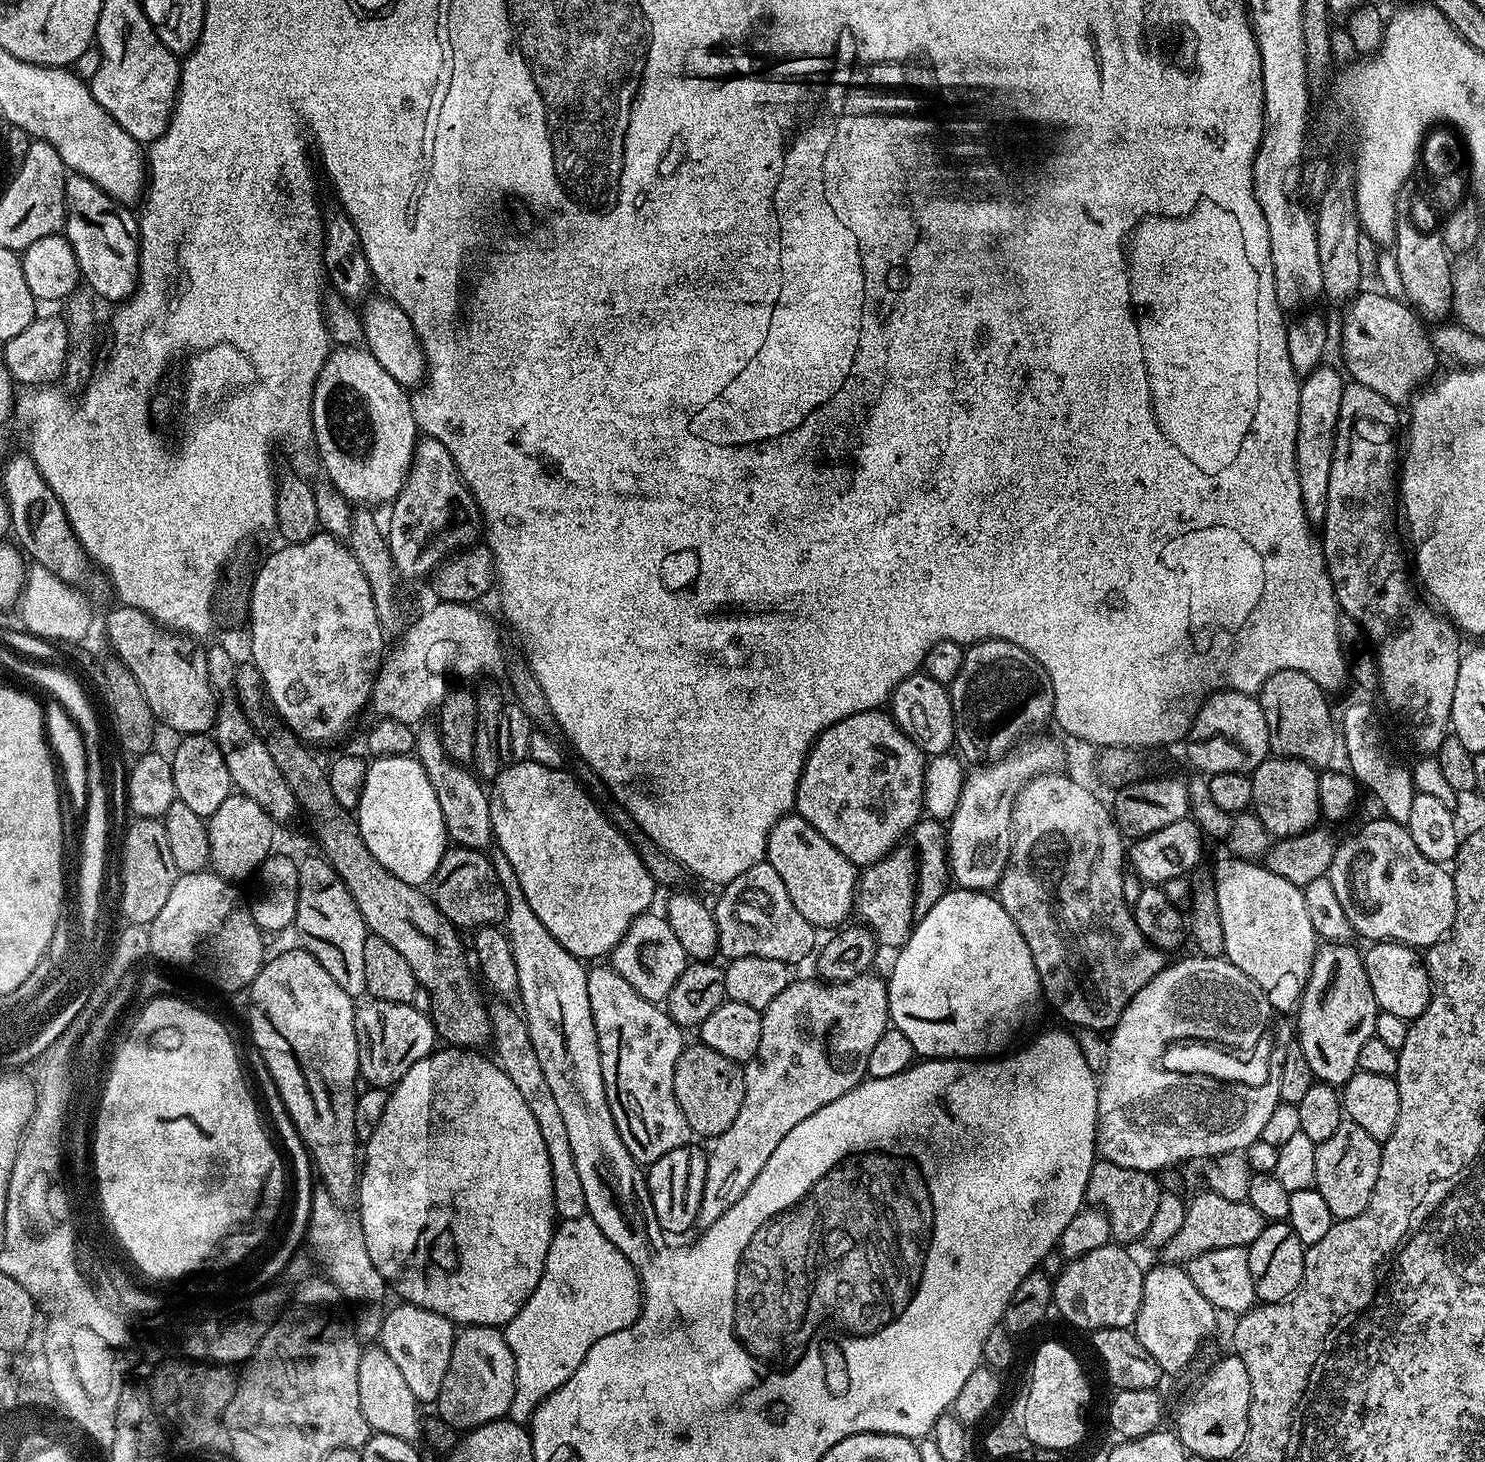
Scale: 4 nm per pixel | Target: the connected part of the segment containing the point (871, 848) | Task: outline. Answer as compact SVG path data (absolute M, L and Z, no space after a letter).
M884 710L842 718L812 743L796 791L795 811L857 866L887 856L925 815L926 754Z

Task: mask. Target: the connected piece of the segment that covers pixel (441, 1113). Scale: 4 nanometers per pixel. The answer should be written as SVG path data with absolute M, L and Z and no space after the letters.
M441 1047L415 1062L406 1074L391 1086L386 1111L382 1113L374 1134L370 1134L362 1148L362 1171L358 1176L358 1219L371 1261L378 1268L387 1287L393 1293L396 1291L401 1301L432 1309L457 1326L477 1324L500 1328L508 1325L514 1314L522 1310L530 1294L534 1294L534 1286L538 1286L538 1278L542 1278L546 1254L550 1250L552 1233L558 1223L558 1217L554 1206L550 1154L546 1154L546 1142L542 1142L538 1122L534 1122L530 1106L526 1106L518 1086L510 1082L507 1074L500 1069L499 1063L495 1059L487 1060L480 1055L484 1054L466 1048Z

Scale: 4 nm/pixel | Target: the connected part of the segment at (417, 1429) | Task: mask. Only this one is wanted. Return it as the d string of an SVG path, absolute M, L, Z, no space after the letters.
M368 1346L361 1351L358 1362L358 1398L362 1405L362 1415L372 1427L373 1433L394 1434L394 1438L402 1438L413 1442L422 1436L421 1405L414 1398L405 1376L390 1359L390 1354L379 1346Z

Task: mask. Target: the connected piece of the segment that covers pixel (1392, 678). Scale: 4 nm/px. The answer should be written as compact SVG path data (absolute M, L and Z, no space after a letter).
M1348 382L1344 385L1342 394L1342 407L1338 409L1338 426L1336 427L1336 441L1334 442L1334 462L1330 462L1330 490L1326 502L1326 514L1322 521L1322 543L1324 545L1324 561L1328 567L1328 576L1336 586L1336 600L1340 604L1343 615L1349 616L1360 627L1361 633L1366 637L1376 653L1376 661L1380 667L1379 691L1384 692L1384 700L1408 723L1408 732L1416 743L1420 754L1434 754L1442 746L1442 742L1449 739L1450 725L1452 723L1452 707L1454 706L1454 685L1458 683L1458 666L1462 655L1460 648L1461 633L1447 616L1436 611L1422 599L1421 593L1414 587L1410 579L1410 568L1406 563L1406 556L1400 553L1400 540L1396 537L1395 524L1398 524L1398 440L1396 444L1396 431L1401 431L1402 416L1398 413L1397 405L1392 404L1382 394L1370 390L1370 386Z

